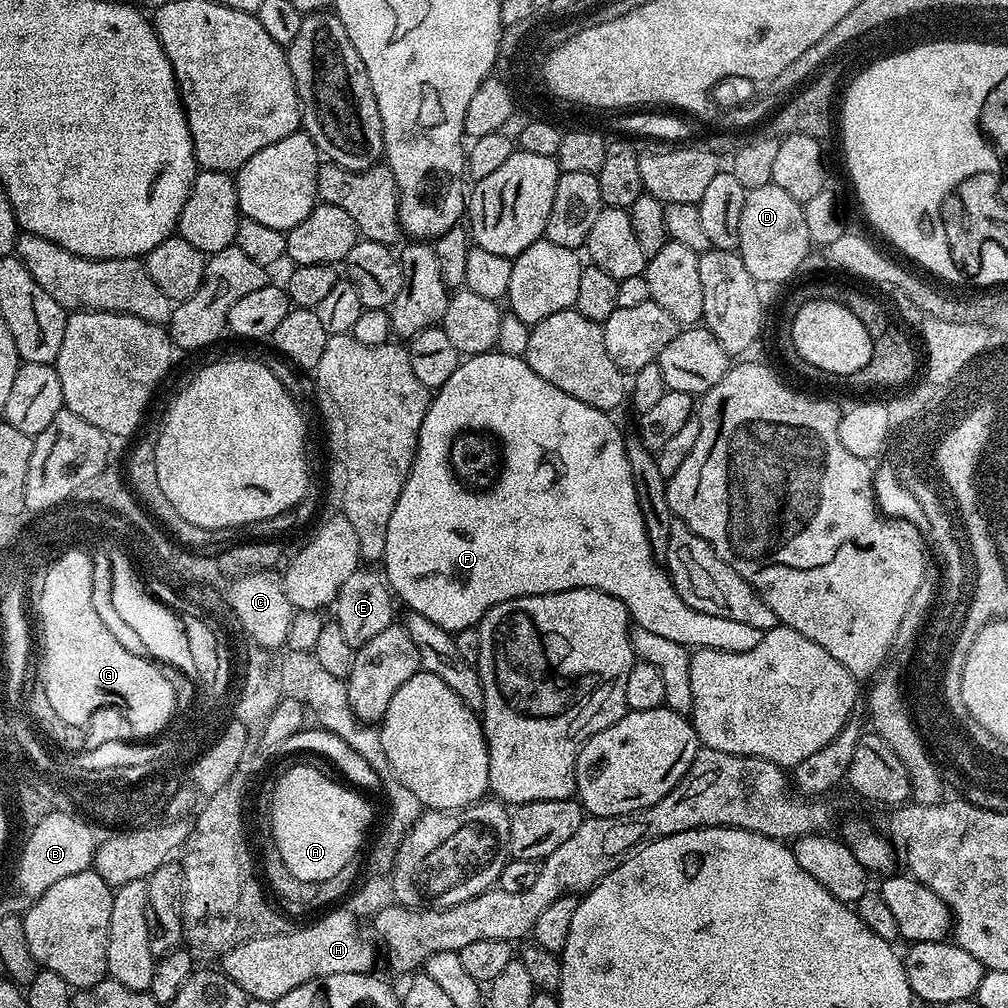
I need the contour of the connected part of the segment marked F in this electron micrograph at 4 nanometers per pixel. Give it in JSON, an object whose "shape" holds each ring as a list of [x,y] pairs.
{"shape":[[[493,350],[461,359],[458,370],[454,370],[454,374],[446,378],[444,385],[435,389],[434,395],[428,401],[426,418],[422,422],[412,469],[406,478],[406,486],[402,486],[398,506],[394,506],[394,514],[390,514],[390,526],[386,526],[386,550],[382,561],[382,572],[395,599],[399,603],[401,600],[408,612],[422,614],[422,618],[434,622],[434,626],[455,634],[467,628],[477,627],[481,618],[495,604],[519,596],[537,596],[575,588],[593,588],[618,598],[618,602],[626,606],[631,623],[635,627],[650,630],[662,638],[670,638],[670,642],[683,644],[689,650],[697,648],[723,652],[754,650],[754,646],[762,642],[765,632],[758,630],[758,626],[746,626],[746,622],[734,622],[734,618],[718,618],[686,606],[667,571],[661,567],[650,550],[650,542],[646,538],[646,526],[642,526],[642,510],[638,510],[638,494],[634,494],[634,478],[630,478],[630,462],[626,458],[624,449],[626,436],[625,433],[620,433],[619,426],[612,419],[609,413],[598,410],[594,406],[586,406],[586,402],[578,402],[578,398],[570,398],[570,394],[562,394],[562,390],[558,390],[558,386],[550,386],[546,378],[538,378],[538,374],[530,370],[523,356],[511,356]]]}

